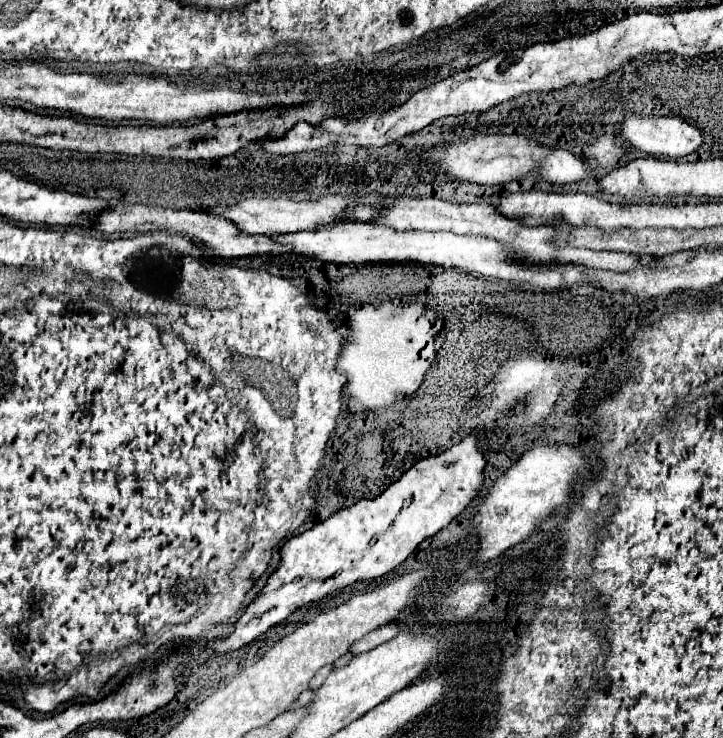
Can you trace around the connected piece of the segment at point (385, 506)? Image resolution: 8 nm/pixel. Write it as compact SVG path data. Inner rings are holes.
M468 436L460 444L446 450L444 454L430 456L430 458L416 462L414 468L410 468L406 474L402 474L402 478L398 482L394 482L378 498L360 500L354 506L336 512L326 522L320 522L314 528L310 528L298 536L292 536L280 550L280 556L282 556L280 568L268 578L268 584L262 588L258 598L248 606L248 610L236 622L230 638L226 638L224 642L210 642L208 646L216 652L230 652L240 646L246 646L248 642L252 642L254 638L264 634L268 628L272 628L274 624L288 618L300 606L304 606L312 600L320 600L320 598L332 594L334 590L344 588L356 580L378 578L378 576L384 576L386 572L394 570L400 562L404 562L414 552L414 548L424 538L434 536L438 530L448 526L472 502L472 498L480 492L480 488L484 484L484 466L486 466L486 458L480 450L480 438Z

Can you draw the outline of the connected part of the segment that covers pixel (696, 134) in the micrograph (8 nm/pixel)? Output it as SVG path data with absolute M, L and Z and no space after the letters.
M626 114L626 120L620 124L618 134L624 140L628 140L634 148L638 148L638 150L642 150L654 158L682 158L682 156L696 152L704 142L700 130L696 130L692 124L688 124L680 118L666 118L666 116Z

